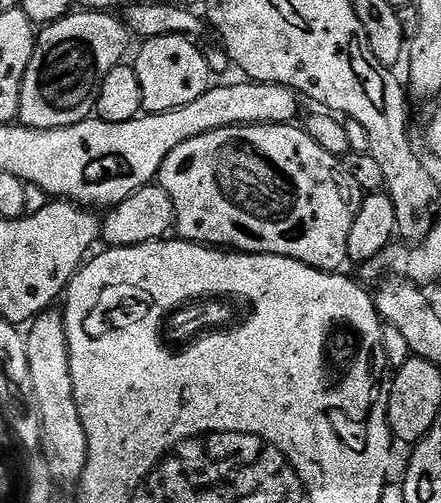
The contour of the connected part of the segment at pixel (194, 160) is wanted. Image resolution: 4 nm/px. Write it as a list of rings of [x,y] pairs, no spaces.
[[[260,124],[258,126],[230,126],[229,128],[217,128],[213,132],[205,132],[205,136],[193,136],[193,140],[185,140],[181,144],[177,144],[177,148],[173,148],[173,152],[169,152],[169,156],[165,156],[165,164],[161,164],[159,169],[159,177],[157,184],[161,188],[165,188],[165,192],[169,192],[169,200],[173,200],[173,212],[175,213],[175,224],[173,227],[174,233],[184,242],[197,242],[200,246],[214,246],[216,248],[230,248],[235,252],[242,252],[245,254],[272,254],[273,256],[285,256],[297,260],[306,266],[312,266],[318,270],[329,270],[332,272],[339,272],[344,269],[343,265],[348,265],[349,259],[347,257],[347,245],[349,244],[349,236],[353,228],[353,220],[355,213],[359,211],[359,205],[364,200],[364,191],[359,189],[357,180],[353,180],[353,176],[349,176],[349,172],[343,167],[342,161],[336,155],[325,152],[325,148],[321,148],[321,144],[317,144],[307,134],[306,129],[300,128],[295,124]]]

